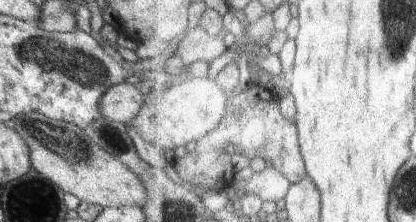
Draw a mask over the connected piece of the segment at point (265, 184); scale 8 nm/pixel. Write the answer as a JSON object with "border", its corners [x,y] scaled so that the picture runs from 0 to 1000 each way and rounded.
{"border":[[[649,752],[635,779],[615,779],[587,815],[596,815],[596,860],[577,851],[582,878],[625,869],[635,896],[649,896],[668,919],[680,919],[704,838],[702,815],[688,806],[663,752]]]}

